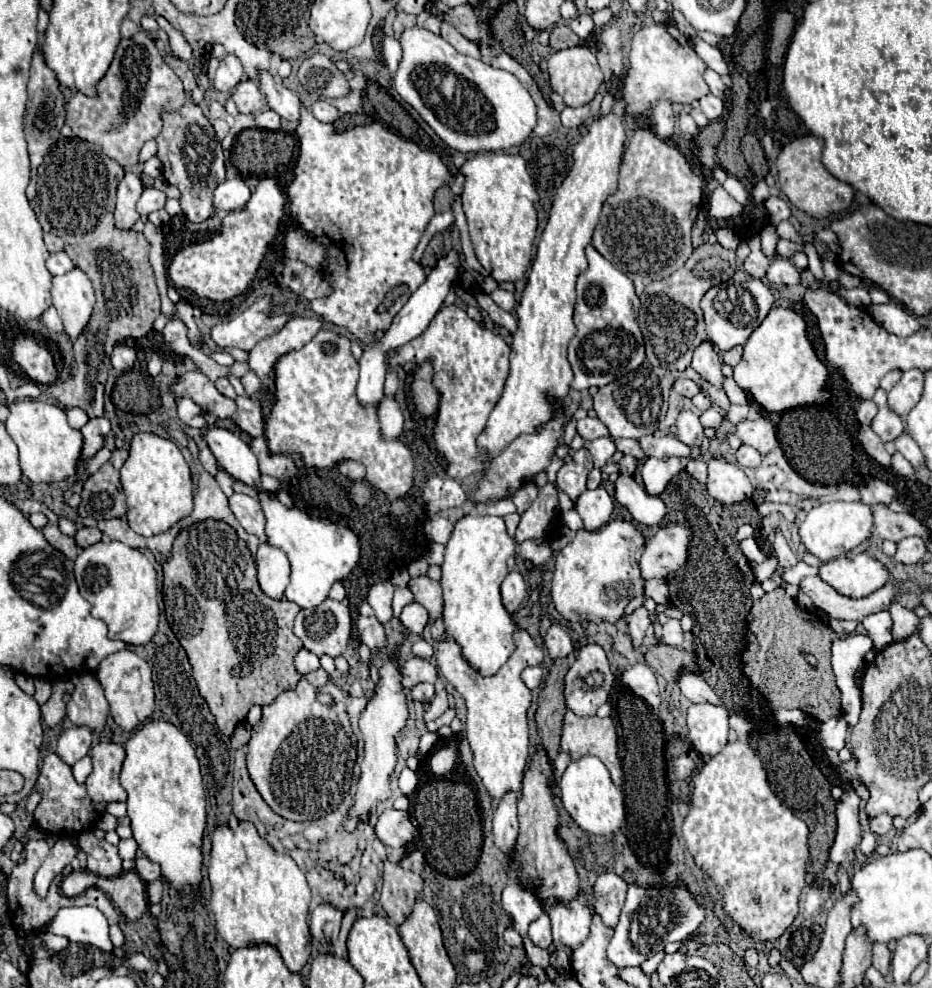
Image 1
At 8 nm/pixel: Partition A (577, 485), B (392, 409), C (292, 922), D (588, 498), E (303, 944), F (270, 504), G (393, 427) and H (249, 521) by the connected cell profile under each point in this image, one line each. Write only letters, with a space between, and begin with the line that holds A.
A
B G
C E
D
F
H

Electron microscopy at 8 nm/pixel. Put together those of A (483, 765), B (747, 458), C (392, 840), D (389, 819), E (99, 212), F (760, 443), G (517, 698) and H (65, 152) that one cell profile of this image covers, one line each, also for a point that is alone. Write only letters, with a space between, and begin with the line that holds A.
A G
B
C D
E H
F

